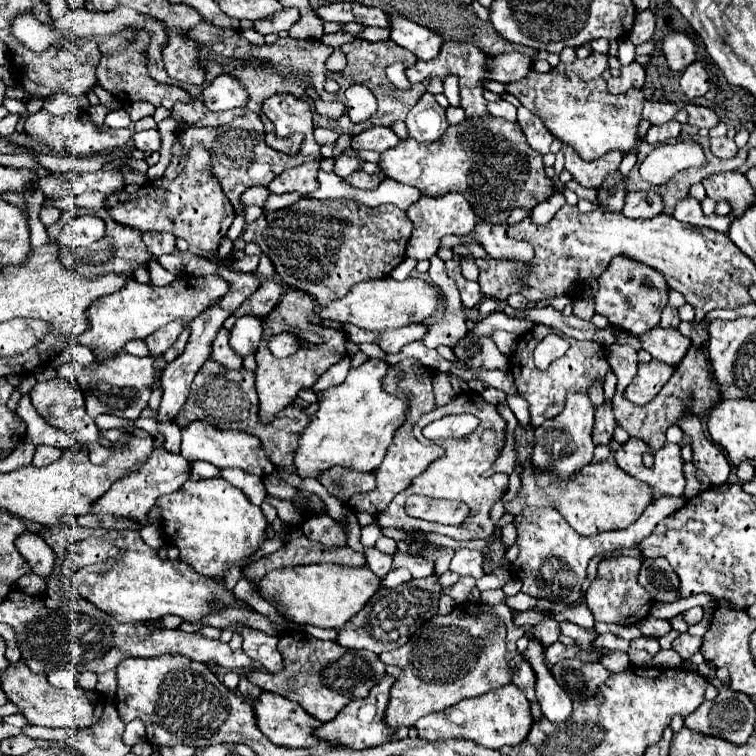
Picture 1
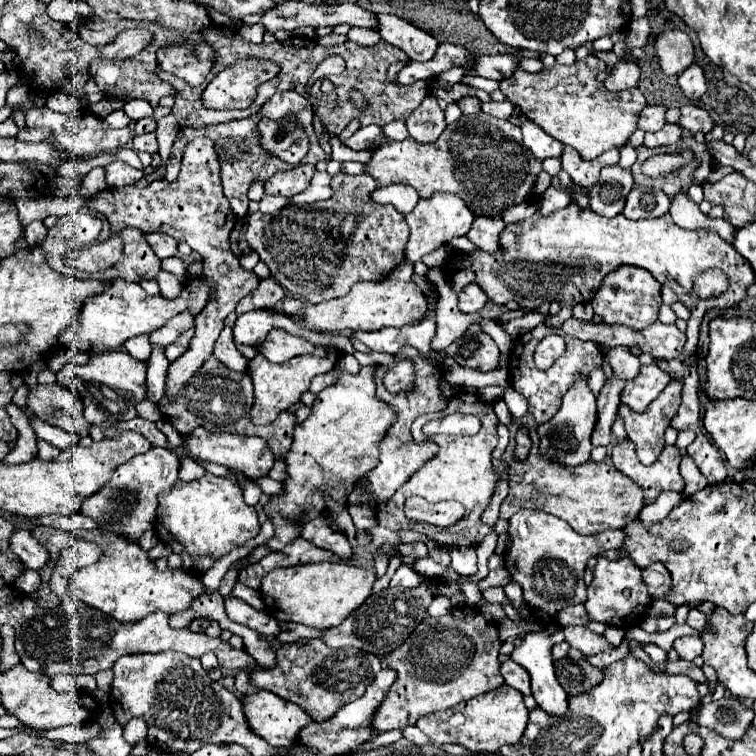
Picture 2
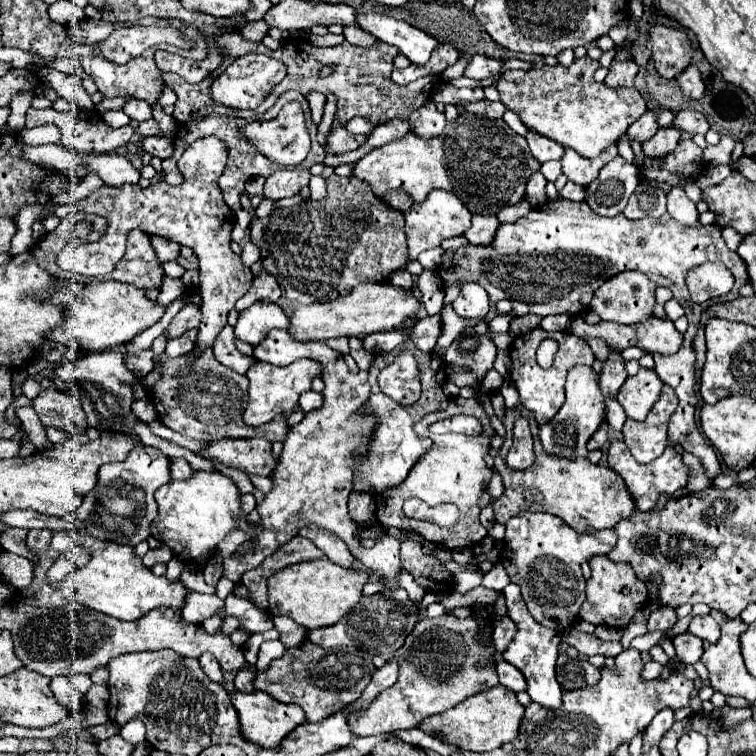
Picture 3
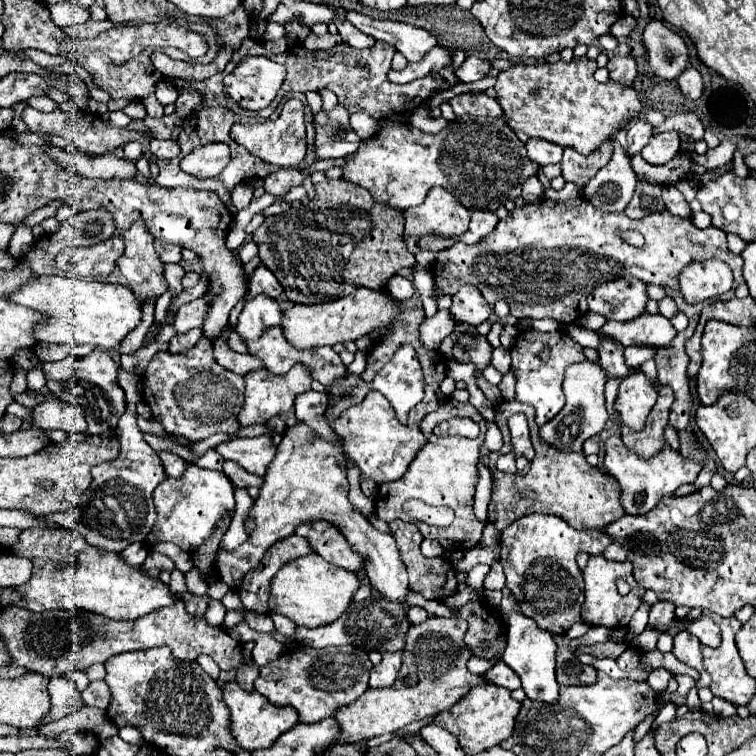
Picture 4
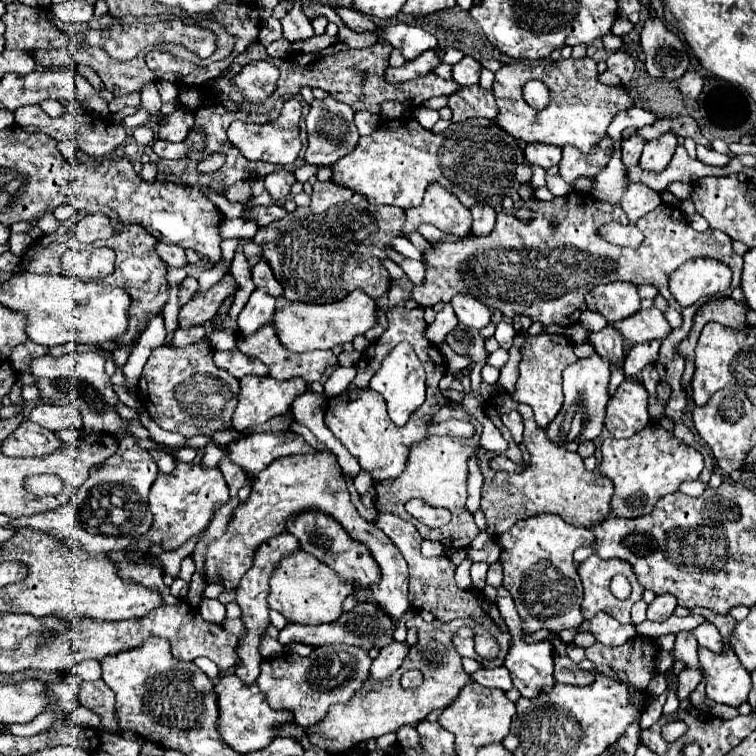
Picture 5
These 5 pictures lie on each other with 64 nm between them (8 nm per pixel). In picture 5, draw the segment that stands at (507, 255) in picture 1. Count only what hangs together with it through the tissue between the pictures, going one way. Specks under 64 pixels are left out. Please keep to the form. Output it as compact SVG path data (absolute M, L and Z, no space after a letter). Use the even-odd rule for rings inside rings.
M472 206L472 238L478 236L486 236L488 232L492 232L494 222L496 222L496 212L488 206Z

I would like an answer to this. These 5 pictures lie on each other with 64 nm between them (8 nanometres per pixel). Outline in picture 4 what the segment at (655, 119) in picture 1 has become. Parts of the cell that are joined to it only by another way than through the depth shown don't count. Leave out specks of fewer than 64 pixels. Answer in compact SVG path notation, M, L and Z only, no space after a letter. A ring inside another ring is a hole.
M638 120L628 128L628 156L640 152L652 138L652 124Z

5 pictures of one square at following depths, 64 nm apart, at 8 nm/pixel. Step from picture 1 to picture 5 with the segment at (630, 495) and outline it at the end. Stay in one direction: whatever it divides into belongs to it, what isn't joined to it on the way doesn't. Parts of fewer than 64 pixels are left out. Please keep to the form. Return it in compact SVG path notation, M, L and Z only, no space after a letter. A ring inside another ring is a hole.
M520 404L518 412L524 418L524 446L530 452L530 464L526 466L526 470L522 470L520 474L496 472L490 470L488 466L490 460L480 460L480 468L484 474L482 510L488 520L488 532L490 534L494 532L494 536L498 536L506 532L514 522L534 514L556 514L568 524L584 528L592 528L594 524L602 524L606 518L610 518L612 514L610 500L614 496L612 480L606 480L606 476L586 470L582 456L552 444L546 438L544 430L536 426L534 412L528 404Z

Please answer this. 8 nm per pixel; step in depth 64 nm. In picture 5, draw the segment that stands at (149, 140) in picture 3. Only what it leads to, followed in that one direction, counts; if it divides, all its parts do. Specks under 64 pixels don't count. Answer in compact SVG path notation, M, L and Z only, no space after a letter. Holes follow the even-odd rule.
M154 140L154 142L152 142L152 150L154 150L154 154L158 154L160 158L168 158L168 160L186 156L186 144L184 144L184 142L174 144L174 142L164 142L164 140Z

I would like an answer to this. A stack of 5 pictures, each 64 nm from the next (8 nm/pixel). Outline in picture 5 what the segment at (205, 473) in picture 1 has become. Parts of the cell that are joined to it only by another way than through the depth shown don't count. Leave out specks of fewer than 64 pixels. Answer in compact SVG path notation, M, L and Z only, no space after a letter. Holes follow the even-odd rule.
M152 450L152 456L156 458L156 464L158 464L162 474L170 474L170 472L176 470L176 458L174 456L170 456L170 454L162 452L162 450Z

